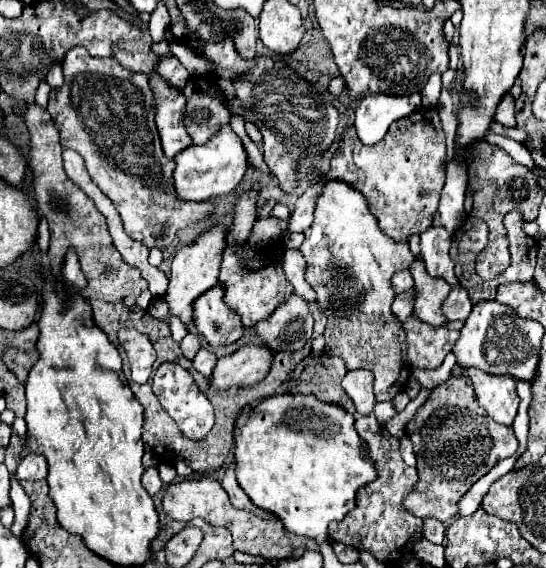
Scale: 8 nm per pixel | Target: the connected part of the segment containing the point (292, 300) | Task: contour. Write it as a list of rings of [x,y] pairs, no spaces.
[[[292,294],[266,320],[256,324],[256,332],[274,352],[296,352],[302,350],[312,338],[312,324],[314,318],[310,314],[308,302]]]

